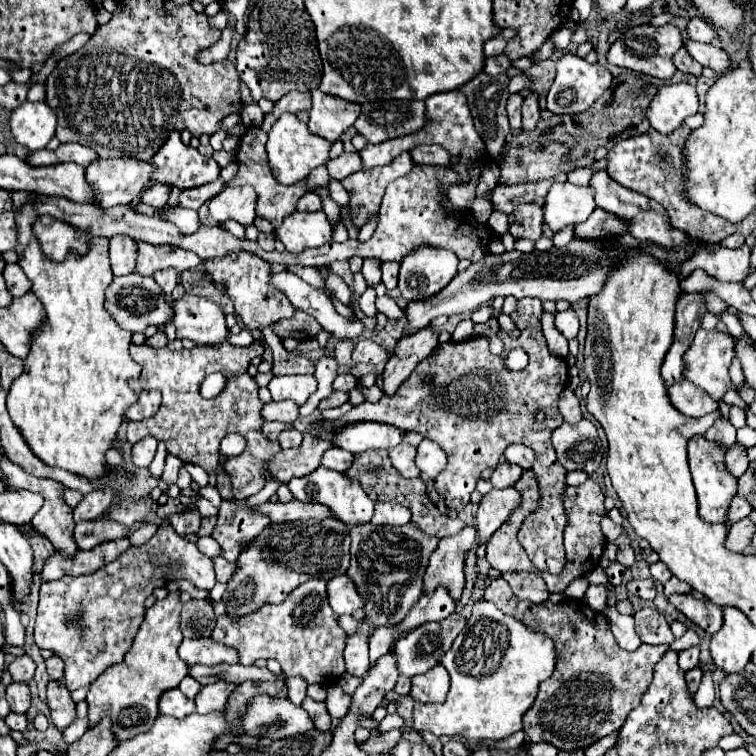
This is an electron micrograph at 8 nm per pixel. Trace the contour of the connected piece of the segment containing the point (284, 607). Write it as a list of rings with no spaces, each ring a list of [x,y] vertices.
[[[307,581],[299,585],[299,589],[291,591],[291,597],[279,605],[269,605],[267,609],[259,609],[245,617],[219,617],[217,627],[211,637],[223,645],[235,647],[239,651],[243,665],[253,665],[257,659],[277,659],[285,677],[303,677],[309,685],[333,685],[345,673],[343,663],[343,645],[347,645],[347,633],[337,621],[337,615],[327,605],[327,581]]]

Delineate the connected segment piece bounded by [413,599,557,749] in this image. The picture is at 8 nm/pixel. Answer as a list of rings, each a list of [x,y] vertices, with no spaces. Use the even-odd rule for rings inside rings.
[[[477,601],[467,625],[453,647],[441,657],[449,671],[451,689],[443,705],[415,703],[413,727],[417,733],[463,735],[471,749],[483,739],[505,739],[523,729],[523,713],[531,709],[539,683],[551,677],[557,653],[545,633],[533,631],[523,621],[499,611],[491,601]]]

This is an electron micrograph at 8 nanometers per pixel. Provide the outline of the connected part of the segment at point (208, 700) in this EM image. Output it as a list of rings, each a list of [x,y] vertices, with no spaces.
[[[217,681],[211,685],[201,687],[201,691],[195,697],[195,713],[213,713],[217,709],[225,709],[227,697],[235,689],[233,683],[227,681]]]

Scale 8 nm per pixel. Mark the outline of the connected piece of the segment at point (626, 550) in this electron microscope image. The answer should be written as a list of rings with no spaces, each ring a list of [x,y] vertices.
[[[619,545],[619,551],[617,551],[617,563],[625,565],[625,567],[631,567],[635,557],[633,557],[633,547],[631,545]]]

